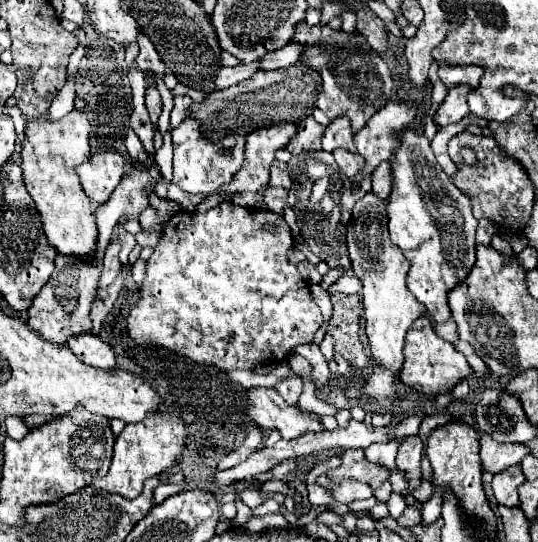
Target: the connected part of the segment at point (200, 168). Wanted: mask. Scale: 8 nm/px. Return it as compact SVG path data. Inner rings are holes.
M186 118L178 128L172 130L174 144L174 178L172 182L190 194L210 194L216 192L222 184L232 180L232 174L240 168L244 160L244 138L230 134L224 138L224 148L220 144L208 142L200 132L200 122Z

